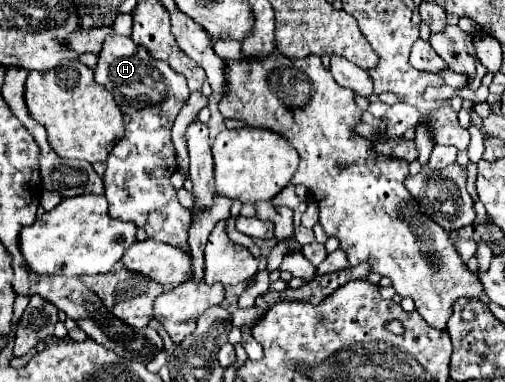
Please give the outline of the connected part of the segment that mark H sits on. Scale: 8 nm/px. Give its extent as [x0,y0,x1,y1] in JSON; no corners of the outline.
[95,34,191,248]

